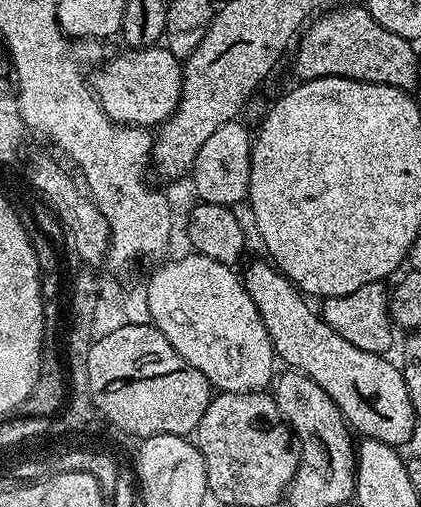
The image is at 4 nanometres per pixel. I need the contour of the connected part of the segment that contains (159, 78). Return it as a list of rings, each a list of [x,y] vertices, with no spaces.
[[[165,45],[140,47],[127,50],[125,53],[127,55],[118,55],[115,59],[113,57],[107,58],[95,70],[99,71],[94,75],[94,83],[92,79],[92,90],[102,104],[104,113],[112,122],[121,125],[133,125],[143,129],[157,128],[172,114],[180,101],[183,64]]]

